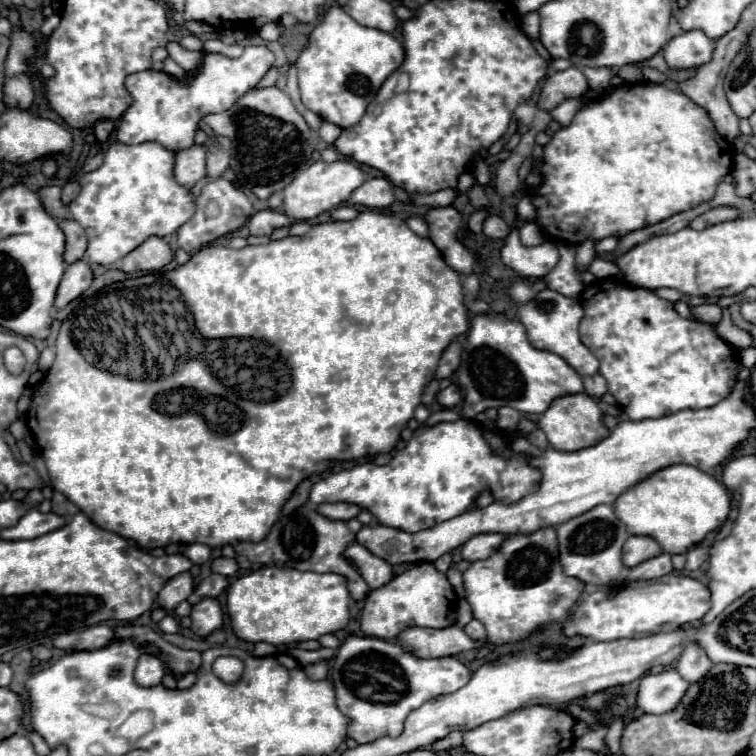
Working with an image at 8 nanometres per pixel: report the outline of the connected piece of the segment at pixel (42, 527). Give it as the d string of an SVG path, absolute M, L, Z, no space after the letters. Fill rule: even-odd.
M29 510L15 526L11 528L3 528L1 536L3 540L31 540L37 536L43 536L47 532L53 532L57 528L61 528L65 524L65 520L53 512L43 514L39 510Z

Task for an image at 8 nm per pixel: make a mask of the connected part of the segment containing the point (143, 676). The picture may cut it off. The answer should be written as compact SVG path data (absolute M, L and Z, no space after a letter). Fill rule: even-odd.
M141 654L137 670L135 670L135 680L141 686L157 686L161 684L161 678L165 674L165 668L161 666L161 660L151 654Z

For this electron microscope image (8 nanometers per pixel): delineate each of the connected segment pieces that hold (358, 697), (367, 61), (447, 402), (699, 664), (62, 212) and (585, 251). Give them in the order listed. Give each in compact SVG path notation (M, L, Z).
M349 636L339 646L331 666L337 708L349 718L347 736L359 744L381 736L399 736L411 710L417 710L421 704L441 694L459 690L469 678L471 670L453 656L421 660L395 642L361 636Z
M331 6L295 62L301 102L323 120L349 128L363 118L381 84L403 60L405 48L393 34L361 26L341 6Z
M455 384L447 386L445 390L441 390L441 392L437 394L437 402L439 402L441 406L445 406L445 408L453 408L459 400L461 400L461 390L459 390L459 386L455 386Z
M689 644L685 648L685 652L681 654L681 658L677 660L675 668L677 672L687 680L687 682L699 682L709 670L711 670L711 662L705 654L705 650L699 644Z
M43 186L39 188L39 198L43 208L53 218L67 218L67 206L61 202L61 188L59 186Z
M587 240L583 244L577 246L577 256L575 256L575 264L577 264L577 272L583 272L589 268L589 264L593 262L595 258L595 242L593 240Z

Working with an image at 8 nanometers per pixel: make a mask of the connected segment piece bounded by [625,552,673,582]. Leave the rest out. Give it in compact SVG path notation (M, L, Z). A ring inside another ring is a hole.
M663 552L657 558L645 560L639 566L629 570L629 576L625 582L633 582L633 580L651 580L651 578L661 578L665 574L673 572L673 564L671 564L671 554Z

